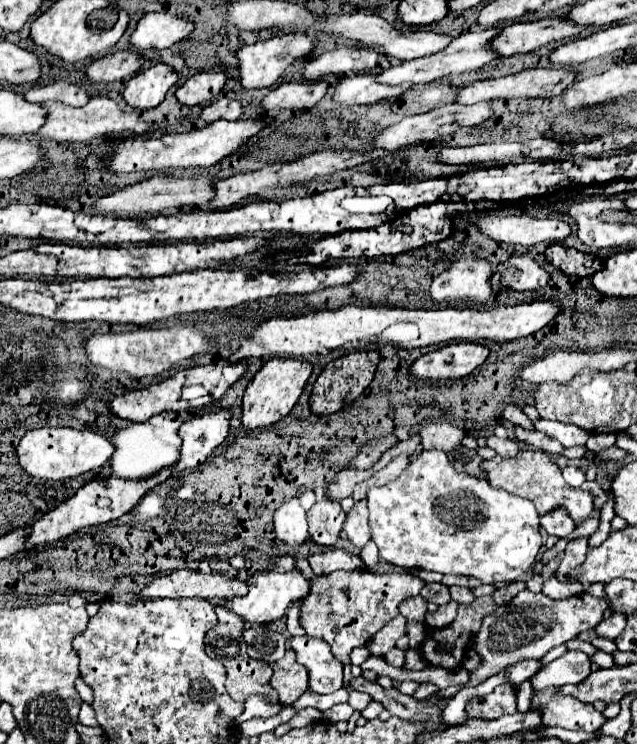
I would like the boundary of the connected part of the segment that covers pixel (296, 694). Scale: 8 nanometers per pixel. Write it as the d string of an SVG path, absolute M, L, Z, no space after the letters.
M291 639L286 640L285 646L286 656L272 664L274 674L270 678L270 684L278 692L282 704L292 704L308 690L308 670L302 664L296 664Z

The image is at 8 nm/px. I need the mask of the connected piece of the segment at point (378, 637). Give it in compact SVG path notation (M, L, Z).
M398 615L391 620L384 628L377 632L369 642L369 649L372 655L383 657L393 649L396 641L406 634L407 620Z

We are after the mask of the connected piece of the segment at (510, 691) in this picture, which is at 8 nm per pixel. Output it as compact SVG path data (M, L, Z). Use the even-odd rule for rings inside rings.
M502 684L500 688L494 688L492 694L476 698L472 704L468 704L470 718L492 720L512 712L516 712L516 688L512 684Z

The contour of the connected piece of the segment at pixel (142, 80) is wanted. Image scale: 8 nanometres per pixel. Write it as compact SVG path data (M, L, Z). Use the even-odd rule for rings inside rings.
M156 64L148 70L142 70L138 76L130 78L124 90L124 100L130 108L154 108L158 106L170 86L176 82L176 72L166 64Z

